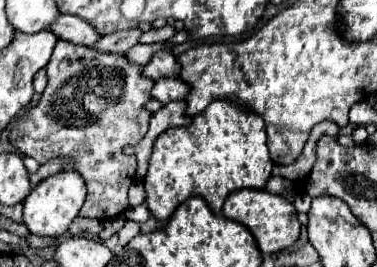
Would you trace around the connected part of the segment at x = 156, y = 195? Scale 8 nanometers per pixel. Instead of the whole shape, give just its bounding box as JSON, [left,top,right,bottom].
[145,100,273,220]

